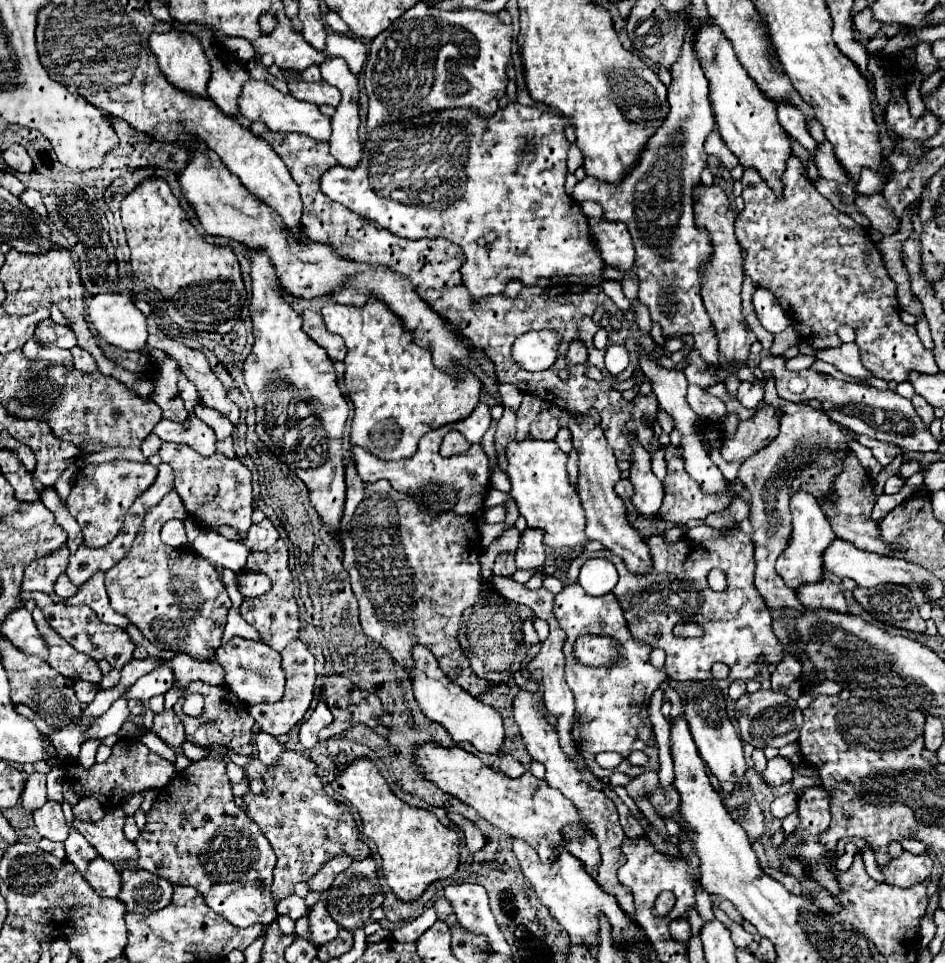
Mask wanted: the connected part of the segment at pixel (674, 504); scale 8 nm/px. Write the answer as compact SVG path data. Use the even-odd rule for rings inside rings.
M668 444L664 448L664 452L666 452L664 456L666 456L668 474L664 478L664 502L662 502L660 510L656 512L656 518L658 520L674 522L678 526L684 526L692 518L704 520L712 512L722 512L732 502L732 498L728 494L706 494L706 492L702 492L700 486L696 486L696 480L690 478L688 472L684 470L684 458L682 458L682 448L680 446Z

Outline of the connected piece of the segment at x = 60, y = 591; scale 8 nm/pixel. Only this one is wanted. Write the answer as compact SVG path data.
M62 574L62 576L58 576L58 580L54 584L54 592L58 596L62 596L62 598L70 598L70 596L74 596L78 592L78 586L72 586L72 582L68 582L64 578L64 574Z

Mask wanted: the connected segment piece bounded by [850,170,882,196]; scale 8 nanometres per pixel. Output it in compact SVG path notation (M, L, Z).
M864 170L864 174L860 174L860 182L858 182L858 184L850 182L850 184L856 188L858 194L864 194L864 196L876 194L876 192L882 190L880 178L876 178L876 174L872 174L872 170Z

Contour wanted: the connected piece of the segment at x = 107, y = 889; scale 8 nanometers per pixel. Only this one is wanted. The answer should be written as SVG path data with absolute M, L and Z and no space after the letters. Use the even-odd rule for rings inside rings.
M94 858L88 864L88 870L84 874L84 880L94 888L98 896L114 898L120 892L120 874L114 870L110 862L104 862L104 858Z

